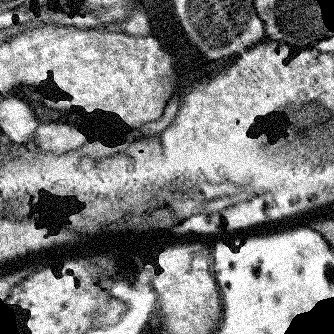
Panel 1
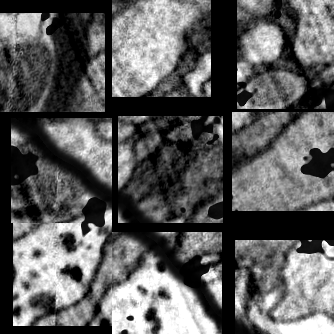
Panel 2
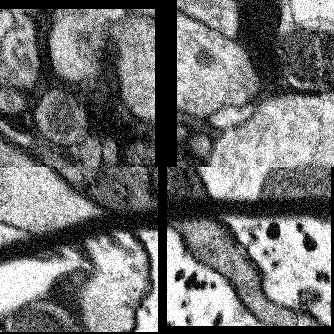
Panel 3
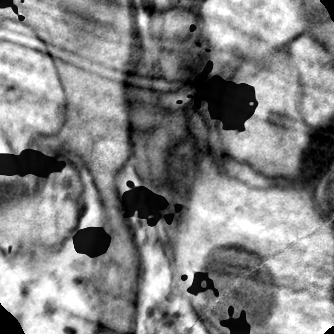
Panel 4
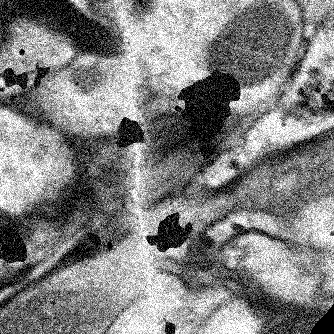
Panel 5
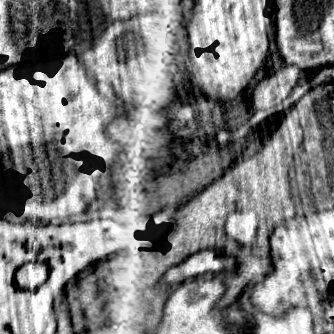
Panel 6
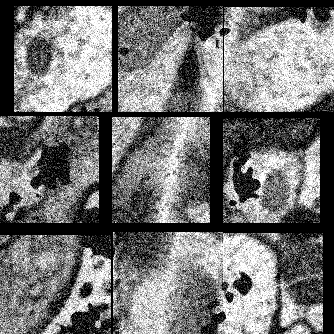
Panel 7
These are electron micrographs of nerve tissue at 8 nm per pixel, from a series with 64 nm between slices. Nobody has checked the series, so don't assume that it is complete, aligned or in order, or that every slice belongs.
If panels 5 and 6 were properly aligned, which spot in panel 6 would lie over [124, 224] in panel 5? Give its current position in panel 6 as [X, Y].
[236, 152]

